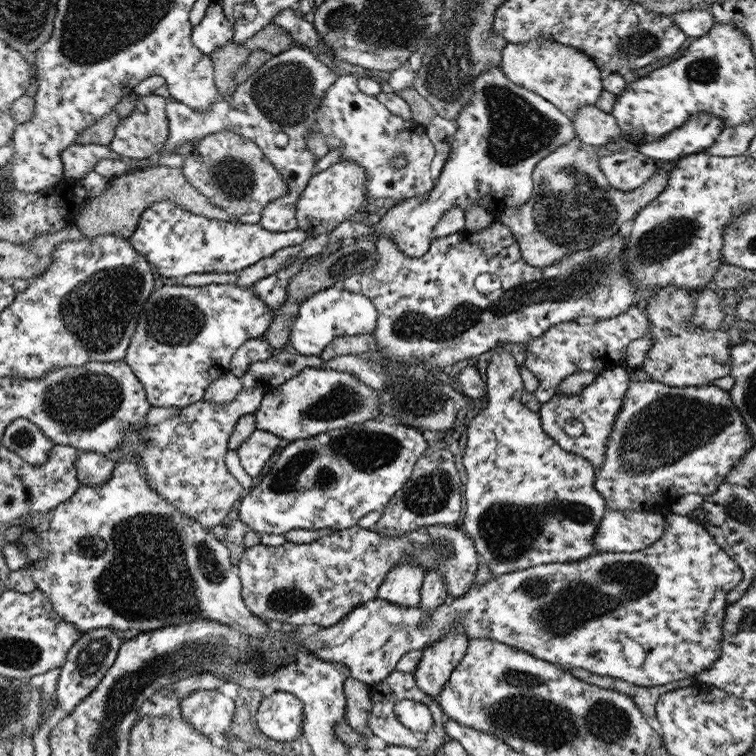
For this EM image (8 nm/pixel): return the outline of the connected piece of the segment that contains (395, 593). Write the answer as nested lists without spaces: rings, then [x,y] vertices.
[[[400,561],[378,587],[376,598],[407,607],[418,607],[425,572],[418,561]]]

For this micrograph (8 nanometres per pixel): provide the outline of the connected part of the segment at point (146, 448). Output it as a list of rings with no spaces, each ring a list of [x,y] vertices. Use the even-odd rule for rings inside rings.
[[[243,388],[228,404],[212,404],[200,400],[190,406],[179,408],[179,412],[173,414],[172,418],[167,418],[153,426],[149,426],[145,421],[142,426],[131,428],[126,433],[123,444],[116,448],[109,457],[114,462],[122,460],[122,458],[138,461],[141,473],[147,476],[150,486],[164,500],[167,500],[188,518],[199,522],[204,528],[217,531],[224,518],[228,516],[228,512],[232,508],[236,508],[245,490],[225,465],[225,457],[229,452],[230,435],[234,430],[235,422],[238,422],[243,414],[255,414],[264,395],[263,388]]]

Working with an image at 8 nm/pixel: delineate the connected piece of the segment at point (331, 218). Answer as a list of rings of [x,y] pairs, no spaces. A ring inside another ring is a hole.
[[[338,161],[322,172],[312,175],[312,179],[308,182],[304,192],[298,200],[296,219],[300,229],[306,230],[311,236],[318,234],[329,234],[334,228],[350,219],[357,219],[362,216],[361,209],[366,199],[364,194],[366,189],[366,169],[363,169],[354,161]]]

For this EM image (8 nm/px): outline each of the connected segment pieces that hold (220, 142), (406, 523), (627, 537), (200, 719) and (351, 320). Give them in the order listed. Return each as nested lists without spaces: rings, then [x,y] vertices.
[[[230,130],[212,131],[195,145],[191,153],[186,155],[183,163],[183,173],[186,181],[196,188],[200,194],[208,198],[216,208],[222,208],[228,216],[236,218],[240,223],[259,224],[267,205],[280,199],[288,193],[288,186],[282,180],[280,173],[274,168],[270,159],[262,149],[249,138]]]
[[[448,448],[436,450],[424,456],[414,465],[410,478],[398,489],[381,510],[381,519],[370,529],[385,536],[404,536],[424,526],[454,524],[462,514],[462,490],[460,470],[454,463],[454,455]]]
[[[607,510],[595,530],[593,545],[600,552],[644,550],[662,538],[665,517],[646,510]]]
[[[217,689],[198,690],[198,692],[186,696],[186,698],[179,702],[181,713],[186,717],[186,720],[188,720],[188,724],[190,724],[196,732],[200,732],[202,736],[206,736],[208,739],[210,739],[214,733],[224,735],[224,738],[227,738],[228,734],[230,734],[235,706],[236,702],[218,692]]]
[[[341,284],[311,294],[299,308],[290,327],[289,349],[301,355],[318,356],[336,336],[368,334],[377,330],[378,312],[374,303],[366,295],[349,291]]]

